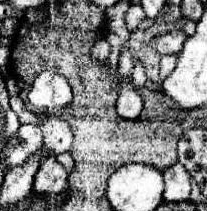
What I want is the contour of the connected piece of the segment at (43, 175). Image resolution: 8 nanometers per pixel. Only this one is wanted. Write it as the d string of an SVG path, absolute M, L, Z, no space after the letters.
M51 155L41 163L41 167L39 167L37 175L35 175L33 189L37 193L57 195L57 193L67 189L67 177L69 177L69 171L57 161L55 155Z

